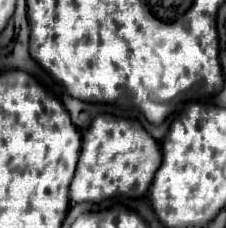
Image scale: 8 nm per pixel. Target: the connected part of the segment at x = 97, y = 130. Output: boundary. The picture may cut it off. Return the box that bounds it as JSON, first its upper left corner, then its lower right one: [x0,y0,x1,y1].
[69,113,161,203]

